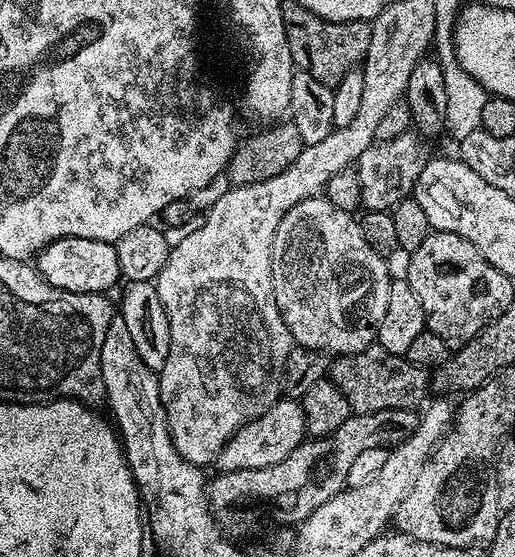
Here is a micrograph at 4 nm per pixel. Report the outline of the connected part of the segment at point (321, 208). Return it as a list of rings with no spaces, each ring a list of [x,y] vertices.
[[[318,197],[307,201],[299,201],[299,205],[295,205],[295,209],[291,209],[287,213],[287,217],[283,217],[283,221],[279,221],[279,229],[275,233],[275,241],[273,242],[273,292],[275,293],[279,313],[298,348],[320,351],[336,357],[353,355],[357,351],[362,351],[364,347],[374,346],[377,327],[383,321],[383,313],[387,313],[387,293],[389,292],[391,274],[389,275],[389,267],[385,264],[388,263],[386,256],[381,255],[375,249],[371,249],[371,245],[367,245],[367,237],[363,237],[360,222],[353,218],[354,216],[350,212],[331,205],[329,199]]]

